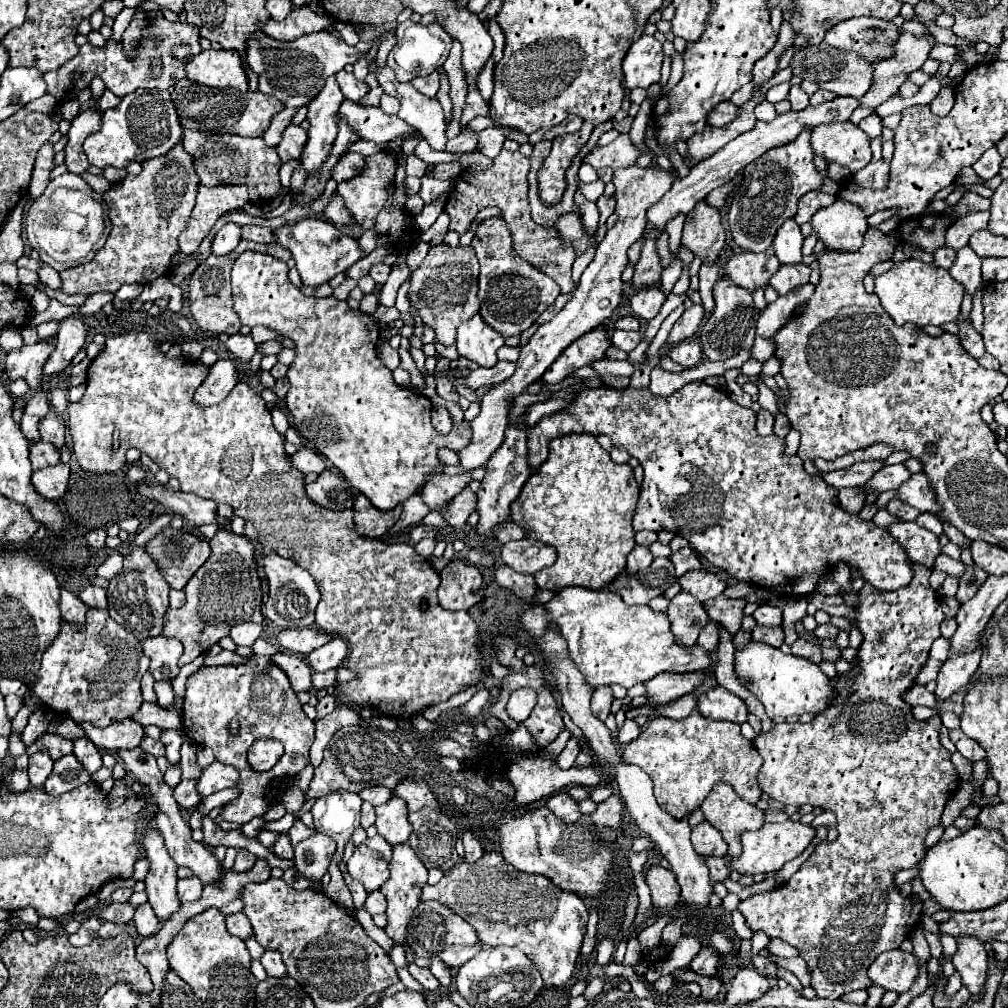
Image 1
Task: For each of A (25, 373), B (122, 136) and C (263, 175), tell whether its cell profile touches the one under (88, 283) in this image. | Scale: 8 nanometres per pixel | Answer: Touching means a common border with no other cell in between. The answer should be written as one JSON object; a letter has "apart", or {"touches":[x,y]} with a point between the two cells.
{"A":"apart","B":{"touches":[161,154]},"C":{"touches":[192,160]}}

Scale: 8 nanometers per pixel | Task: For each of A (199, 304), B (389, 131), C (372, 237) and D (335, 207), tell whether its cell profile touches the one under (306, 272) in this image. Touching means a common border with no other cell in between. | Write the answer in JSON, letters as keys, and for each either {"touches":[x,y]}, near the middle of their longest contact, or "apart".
{"A":{"touches":[284,248]},"B":"apart","C":{"touches":[361,248]},"D":{"touches":[332,223]}}

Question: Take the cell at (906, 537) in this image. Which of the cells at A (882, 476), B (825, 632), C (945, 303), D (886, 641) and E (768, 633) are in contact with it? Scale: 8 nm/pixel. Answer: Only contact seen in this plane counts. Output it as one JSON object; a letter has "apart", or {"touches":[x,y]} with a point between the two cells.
{"A":"apart","B":"apart","C":"apart","D":{"touches":[921,563]},"E":"apart"}

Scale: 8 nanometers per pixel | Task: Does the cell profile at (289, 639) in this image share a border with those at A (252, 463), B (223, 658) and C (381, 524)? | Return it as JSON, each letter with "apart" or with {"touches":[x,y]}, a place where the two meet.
{"A":{"touches":[323,630]},"B":"apart","C":"apart"}

